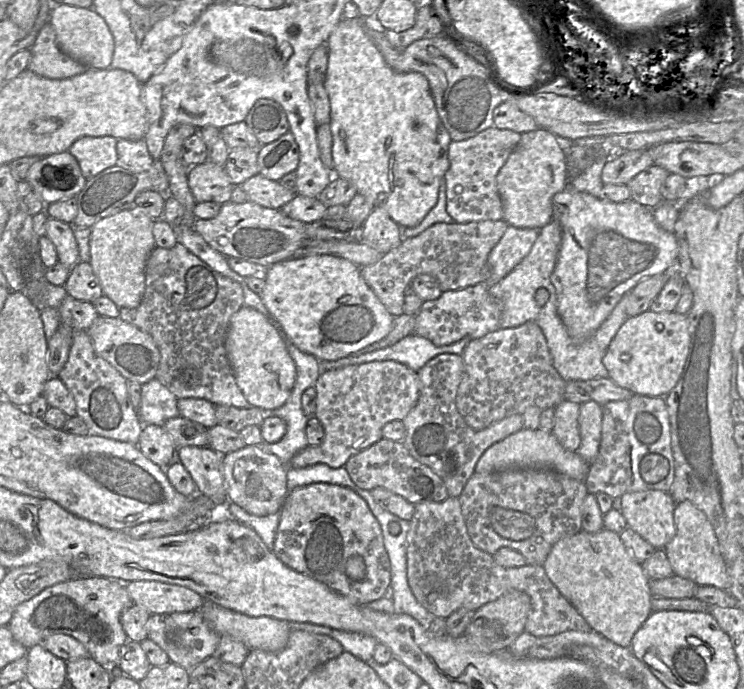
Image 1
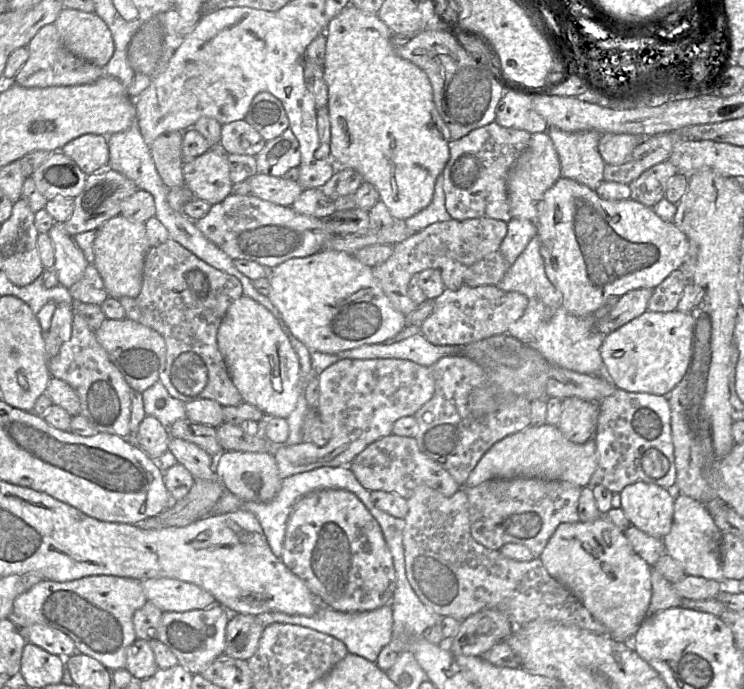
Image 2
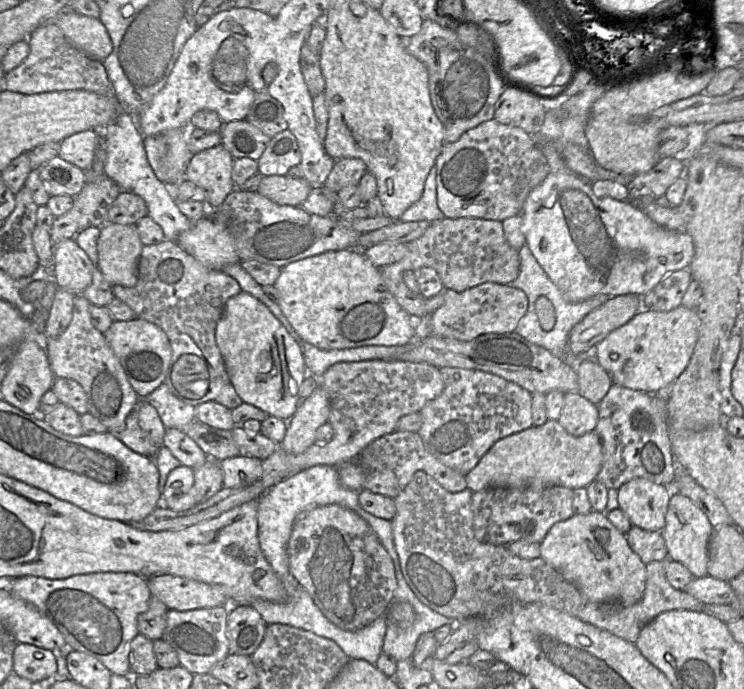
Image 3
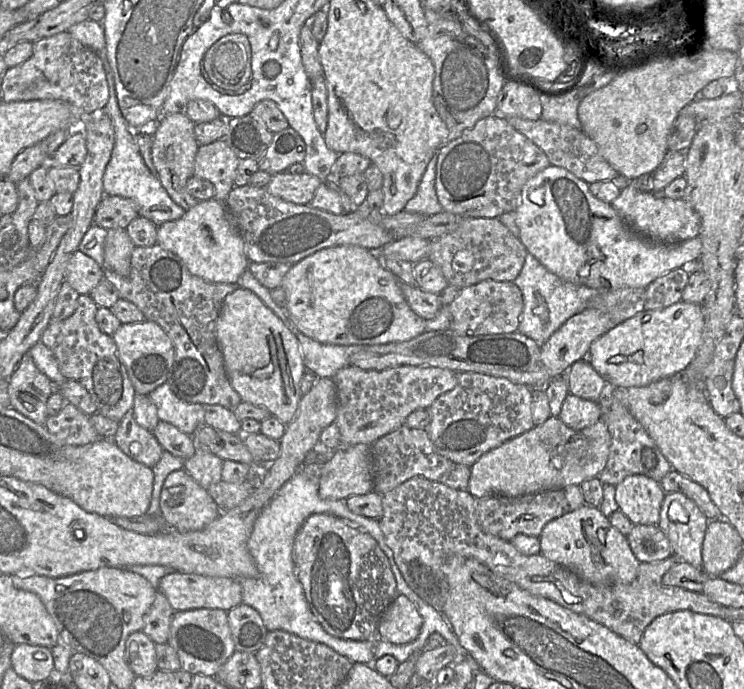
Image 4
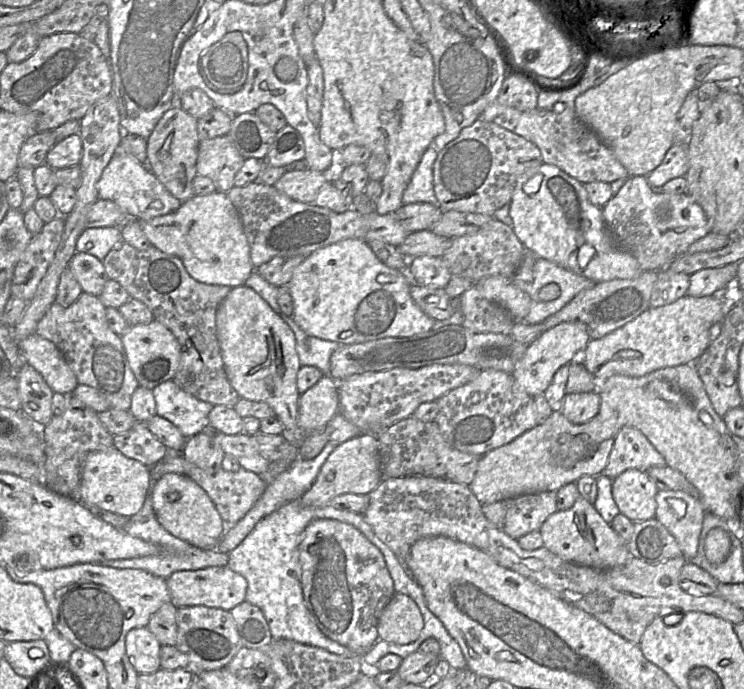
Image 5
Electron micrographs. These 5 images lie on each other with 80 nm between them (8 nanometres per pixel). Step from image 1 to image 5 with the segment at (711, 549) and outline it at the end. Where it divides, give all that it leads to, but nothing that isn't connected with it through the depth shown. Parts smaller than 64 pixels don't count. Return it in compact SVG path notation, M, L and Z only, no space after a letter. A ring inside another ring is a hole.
M658 490L656 519L674 536L682 556L690 561L698 549L706 513L698 497L682 491Z

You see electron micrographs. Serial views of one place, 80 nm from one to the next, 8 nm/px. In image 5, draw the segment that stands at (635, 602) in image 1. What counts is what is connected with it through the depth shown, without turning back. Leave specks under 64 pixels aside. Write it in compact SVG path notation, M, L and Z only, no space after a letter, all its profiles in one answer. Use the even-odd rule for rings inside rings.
M579 496L568 510L556 511L539 529L544 547L560 558L597 570L606 570L625 563L632 557L627 543L606 523L593 504Z

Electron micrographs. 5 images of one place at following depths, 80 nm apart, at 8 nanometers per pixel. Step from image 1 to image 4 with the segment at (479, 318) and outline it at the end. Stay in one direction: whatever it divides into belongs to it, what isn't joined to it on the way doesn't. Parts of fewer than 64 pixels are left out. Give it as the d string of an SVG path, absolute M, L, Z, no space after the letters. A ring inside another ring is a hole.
M483 280L460 289L448 308L451 314L449 329L460 335L513 333L518 331L523 311L523 296L513 282Z

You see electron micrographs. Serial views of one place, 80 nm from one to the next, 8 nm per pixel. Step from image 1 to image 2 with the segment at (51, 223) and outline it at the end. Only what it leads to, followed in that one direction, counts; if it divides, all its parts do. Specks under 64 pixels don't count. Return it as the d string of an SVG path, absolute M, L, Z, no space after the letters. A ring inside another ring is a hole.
M55 222L48 234L54 246L53 269L57 272L59 284L69 289L82 278L89 262L63 224Z

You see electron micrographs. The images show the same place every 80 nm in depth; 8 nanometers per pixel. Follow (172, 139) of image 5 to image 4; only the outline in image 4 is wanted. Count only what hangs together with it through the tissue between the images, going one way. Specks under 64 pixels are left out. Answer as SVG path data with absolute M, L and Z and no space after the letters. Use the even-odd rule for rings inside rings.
M178 112L161 117L153 127L151 156L157 177L171 199L185 211L199 202L187 190L187 182L194 176L194 162L200 147L195 137L194 126L195 123L184 112Z

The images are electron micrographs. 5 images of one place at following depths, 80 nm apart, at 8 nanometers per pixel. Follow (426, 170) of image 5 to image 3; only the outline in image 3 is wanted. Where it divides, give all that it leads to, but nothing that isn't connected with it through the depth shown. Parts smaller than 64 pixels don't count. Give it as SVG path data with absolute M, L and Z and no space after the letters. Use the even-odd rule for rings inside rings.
M436 161L426 178L422 195L418 201L410 205L400 217L401 222L436 221L445 218L438 207L436 191Z

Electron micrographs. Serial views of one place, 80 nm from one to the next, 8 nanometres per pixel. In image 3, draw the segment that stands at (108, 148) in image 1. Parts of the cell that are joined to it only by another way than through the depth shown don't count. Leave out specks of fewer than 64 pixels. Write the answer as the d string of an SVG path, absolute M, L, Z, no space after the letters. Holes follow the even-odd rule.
M87 130L73 134L60 142L58 156L87 172L94 163L95 153L101 144L101 131Z

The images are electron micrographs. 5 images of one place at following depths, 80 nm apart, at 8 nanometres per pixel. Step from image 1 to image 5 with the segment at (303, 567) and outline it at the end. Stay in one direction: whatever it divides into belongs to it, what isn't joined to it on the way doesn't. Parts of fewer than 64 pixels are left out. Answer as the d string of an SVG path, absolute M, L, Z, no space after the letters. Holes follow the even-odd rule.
M316 519L308 524L299 544L299 564L305 606L318 629L362 656L379 639L379 617L395 594L381 551L350 524Z

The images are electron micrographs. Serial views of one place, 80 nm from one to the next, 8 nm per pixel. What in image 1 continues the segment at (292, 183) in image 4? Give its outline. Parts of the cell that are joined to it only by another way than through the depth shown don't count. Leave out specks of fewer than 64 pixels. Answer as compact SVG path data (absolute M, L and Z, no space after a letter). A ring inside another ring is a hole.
M257 174L240 185L248 196L248 201L265 208L280 209L296 196L295 190L283 187L279 181L273 181Z

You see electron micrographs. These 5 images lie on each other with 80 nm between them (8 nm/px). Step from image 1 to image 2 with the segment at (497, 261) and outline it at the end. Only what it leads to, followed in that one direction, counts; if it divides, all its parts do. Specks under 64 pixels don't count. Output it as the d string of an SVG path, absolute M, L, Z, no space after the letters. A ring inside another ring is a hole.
M511 218L507 222L507 233L500 245L502 256L512 265L536 235L537 226L534 221Z

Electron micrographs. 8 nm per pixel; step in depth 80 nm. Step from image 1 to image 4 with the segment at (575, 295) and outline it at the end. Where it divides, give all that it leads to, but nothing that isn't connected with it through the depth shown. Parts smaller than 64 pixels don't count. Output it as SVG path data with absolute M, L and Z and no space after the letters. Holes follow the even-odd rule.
M549 165L536 175L530 178L523 186L521 191L521 201L515 210L516 224L519 229L519 240L522 242L527 252L531 253L547 270L557 275L562 280L578 285L585 285L597 290L615 290L619 288L647 288L651 282L658 277L677 268L690 268L700 258L702 243L697 236L692 239L677 243L662 243L649 240L637 235L631 231L624 223L619 214L615 211L610 203L603 202L596 198L589 190L589 184L584 180L576 177L565 168Z

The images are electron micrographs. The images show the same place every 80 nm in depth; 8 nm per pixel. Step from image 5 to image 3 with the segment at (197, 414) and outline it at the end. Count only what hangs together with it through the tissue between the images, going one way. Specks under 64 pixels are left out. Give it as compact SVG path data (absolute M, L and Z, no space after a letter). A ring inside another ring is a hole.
M164 383L148 395L145 400L155 407L166 429L176 428L183 431L195 421L195 406L179 400Z

